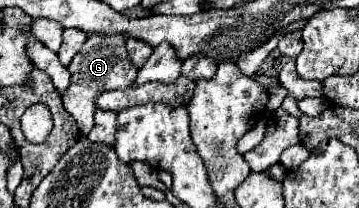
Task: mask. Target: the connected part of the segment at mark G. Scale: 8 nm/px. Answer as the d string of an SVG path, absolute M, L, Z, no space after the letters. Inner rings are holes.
M98 33L90 35L86 43L80 49L80 55L74 57L68 71L72 73L72 83L62 95L66 111L76 119L78 129L82 135L88 135L94 125L94 111L96 111L96 97L98 93L110 91L110 89L126 89L136 81L136 69L130 63L128 51L126 51L126 39L120 33ZM80 111L80 113L78 113Z

